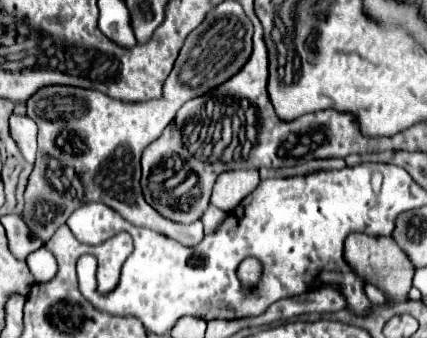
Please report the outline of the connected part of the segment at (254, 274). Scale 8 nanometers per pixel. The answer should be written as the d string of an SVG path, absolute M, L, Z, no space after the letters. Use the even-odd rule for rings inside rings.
M246 258L242 261L240 268L238 268L238 278L244 284L244 288L256 286L256 282L260 280L260 270L262 270L262 266L256 258Z

